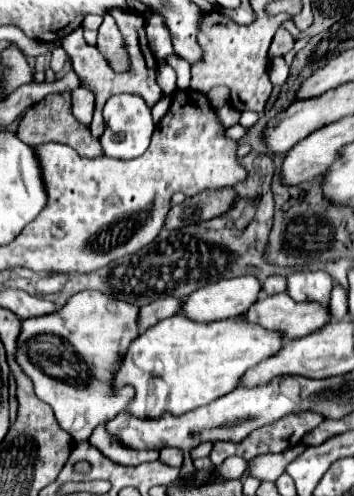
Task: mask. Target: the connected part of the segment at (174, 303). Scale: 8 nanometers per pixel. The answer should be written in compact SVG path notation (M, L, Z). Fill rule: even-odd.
M163 298L163 300L155 300L143 308L139 308L139 328L147 330L151 326L155 326L157 322L179 314L181 310L181 300L179 298Z

